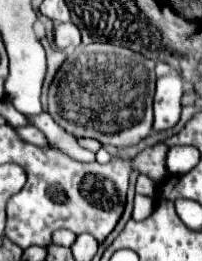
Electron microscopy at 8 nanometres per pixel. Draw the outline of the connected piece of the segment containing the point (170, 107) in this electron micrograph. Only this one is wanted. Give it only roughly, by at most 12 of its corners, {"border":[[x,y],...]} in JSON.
{"border":[[157,79],[155,131],[179,121],[183,79]]}

